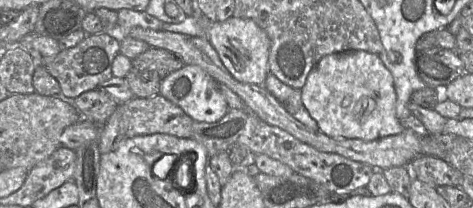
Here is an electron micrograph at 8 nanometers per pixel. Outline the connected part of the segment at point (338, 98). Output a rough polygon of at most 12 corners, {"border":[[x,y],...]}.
{"border":[[377,54],[323,57],[301,94],[319,130],[372,141],[404,129]]}

